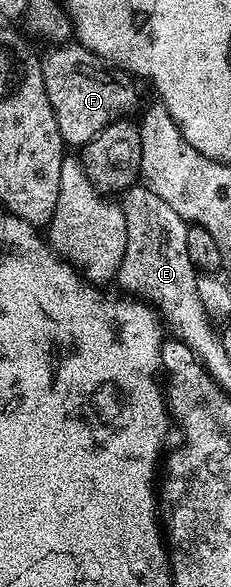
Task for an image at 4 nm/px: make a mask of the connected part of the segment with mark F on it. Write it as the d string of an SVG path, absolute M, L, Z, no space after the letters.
M76 41L49 49L49 52L43 55L41 72L47 85L51 109L55 109L59 133L69 145L91 142L105 126L128 116L128 111L137 99L137 91L133 88L134 80L128 74L117 73L117 76L113 76L110 64Z

